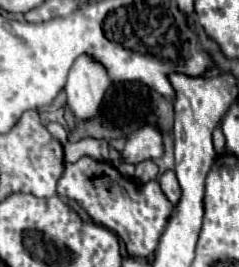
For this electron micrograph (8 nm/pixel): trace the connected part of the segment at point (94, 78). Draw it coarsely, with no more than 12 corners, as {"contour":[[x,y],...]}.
{"contour":[[79,56],[67,78],[67,104],[77,120],[93,120],[111,80]]}

